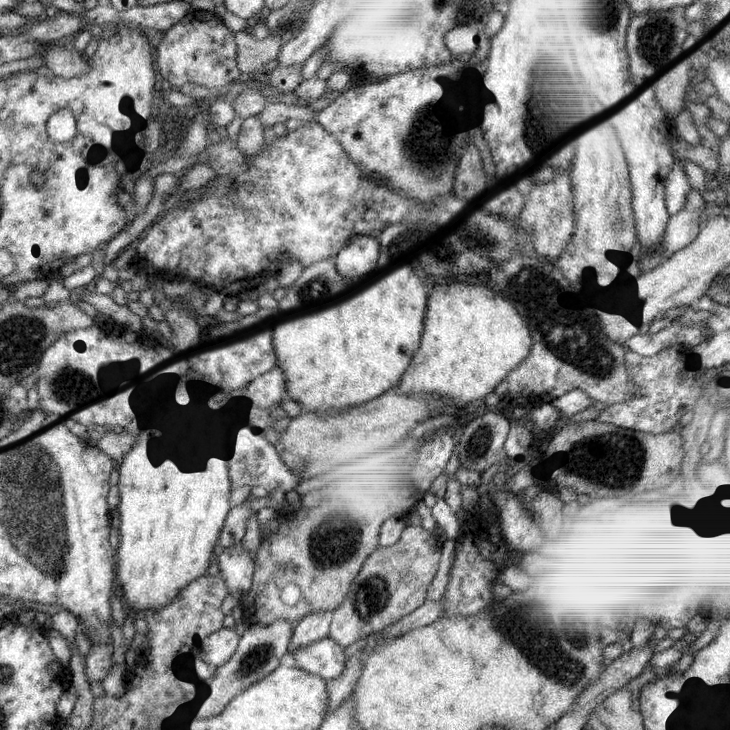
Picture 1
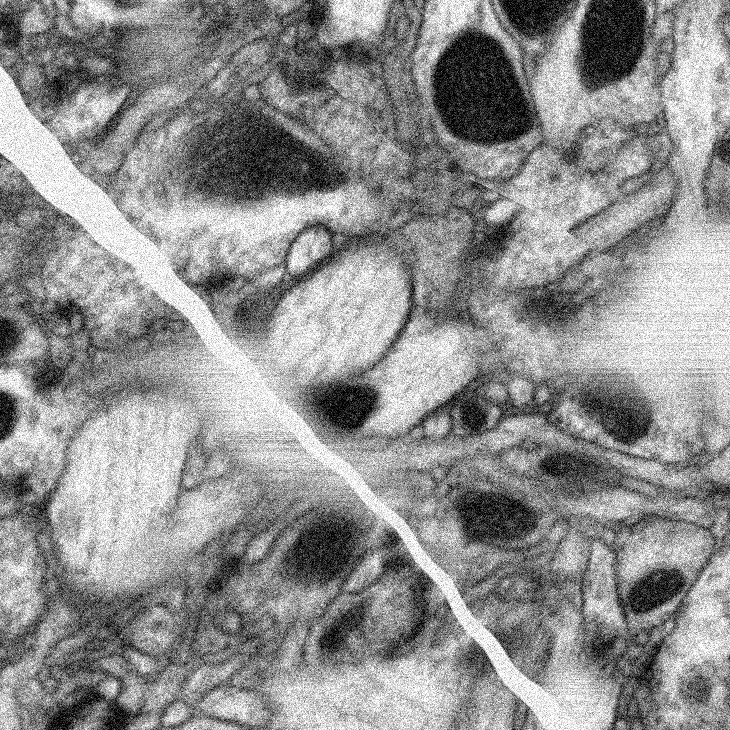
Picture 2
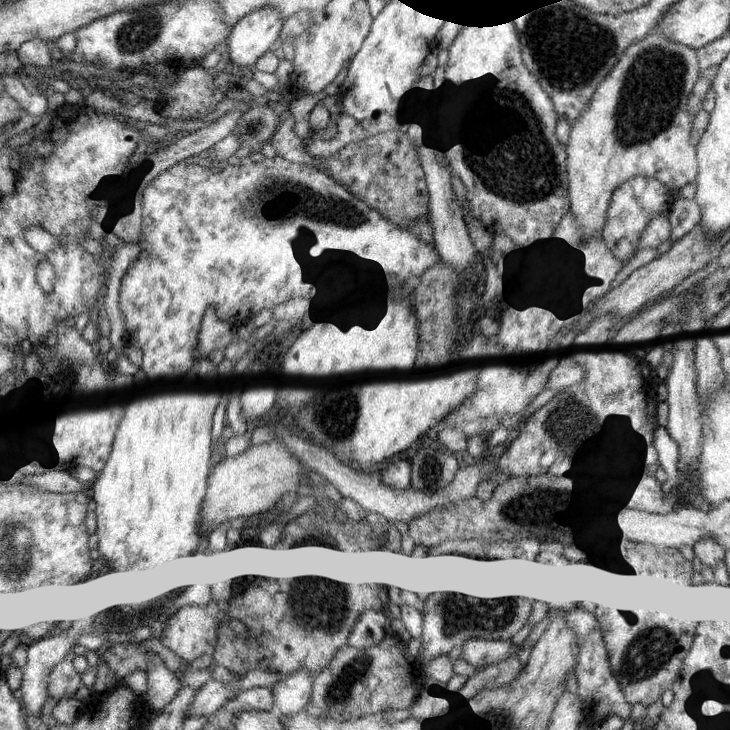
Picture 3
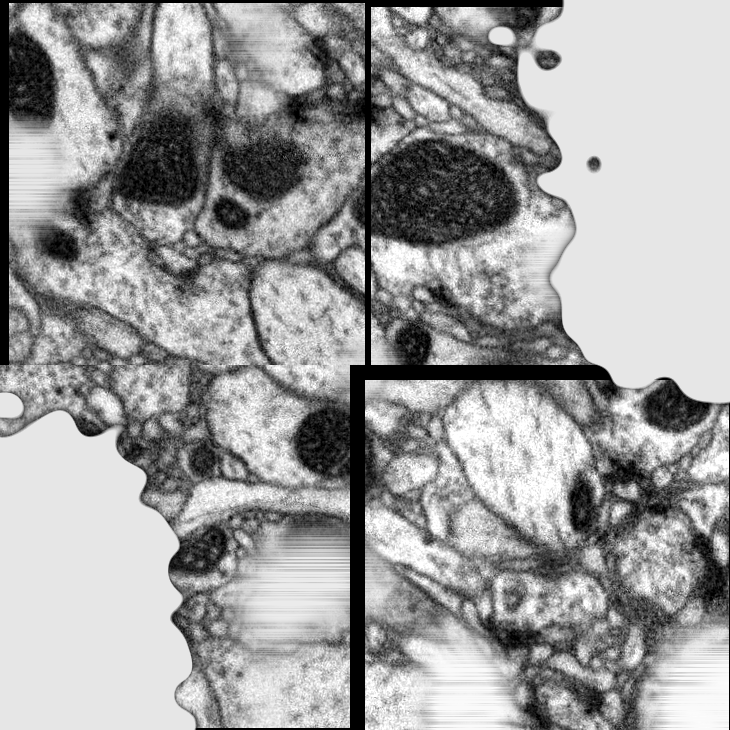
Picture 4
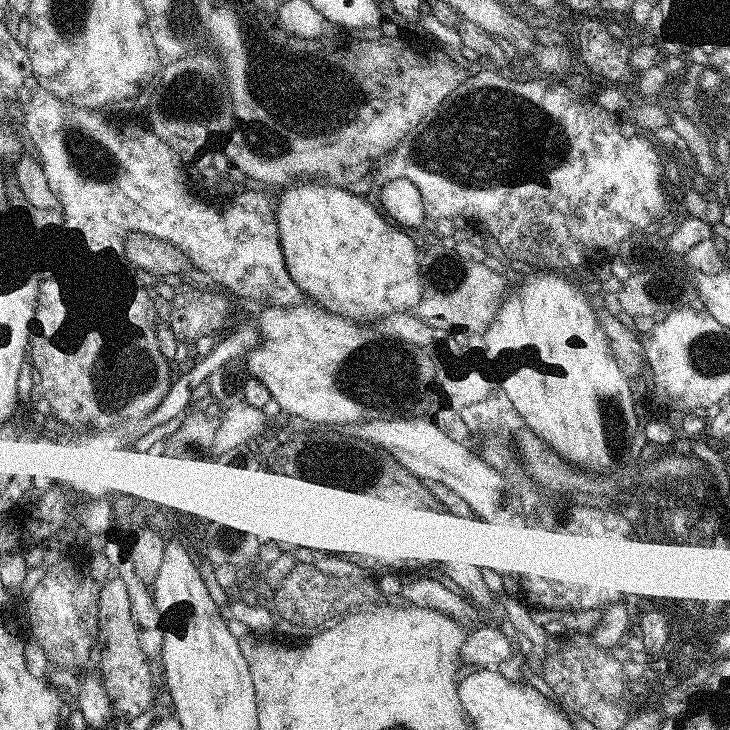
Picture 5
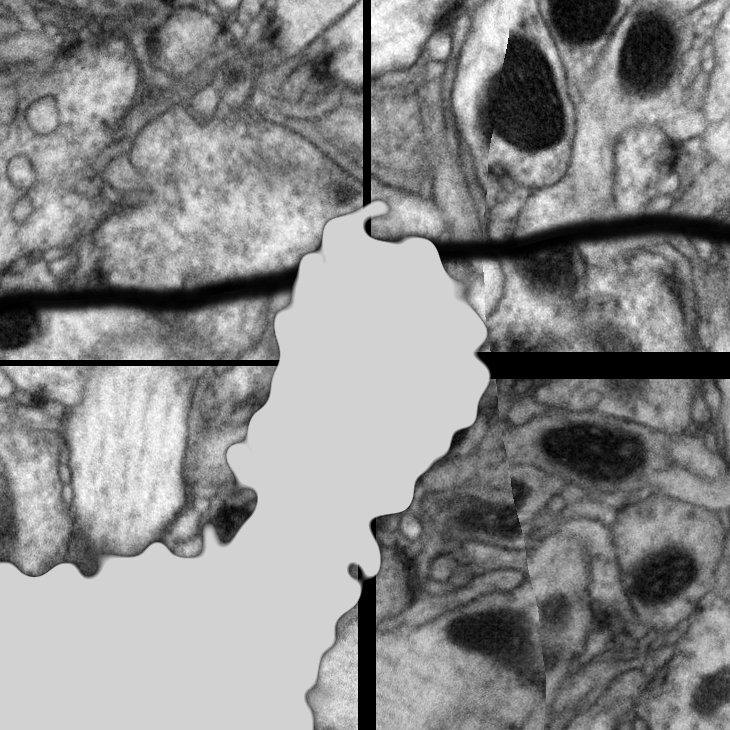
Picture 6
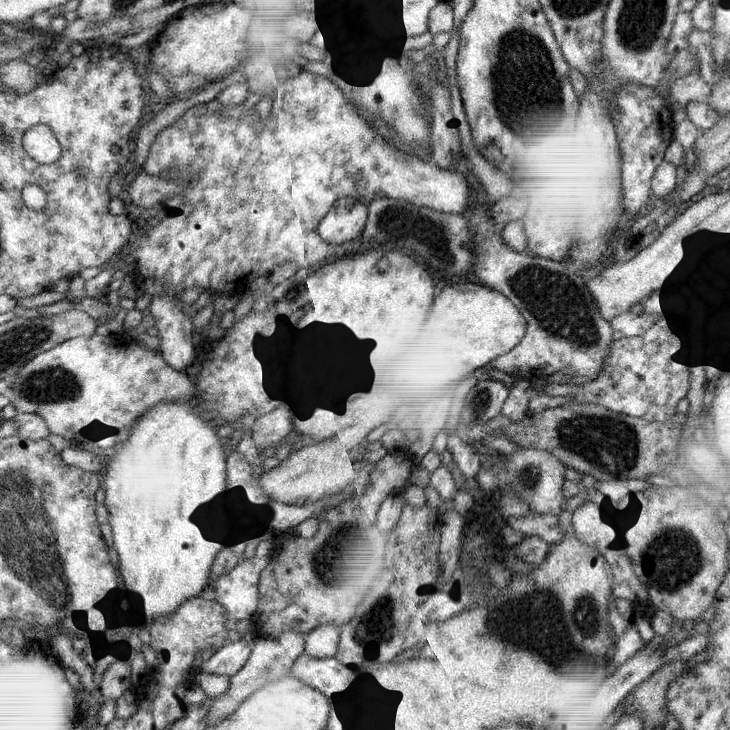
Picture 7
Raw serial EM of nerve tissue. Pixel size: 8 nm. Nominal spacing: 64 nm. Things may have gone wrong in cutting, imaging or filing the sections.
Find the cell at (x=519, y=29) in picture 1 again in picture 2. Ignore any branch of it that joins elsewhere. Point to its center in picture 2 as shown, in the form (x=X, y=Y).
(x=468, y=70)

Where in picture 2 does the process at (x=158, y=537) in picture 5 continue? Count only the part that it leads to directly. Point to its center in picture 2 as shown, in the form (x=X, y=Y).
(x=570, y=560)

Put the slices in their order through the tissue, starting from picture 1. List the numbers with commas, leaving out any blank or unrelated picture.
1, 7, 6, 3, 2, 4, 5

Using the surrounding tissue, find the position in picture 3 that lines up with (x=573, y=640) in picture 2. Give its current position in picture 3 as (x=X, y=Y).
(x=567, y=720)

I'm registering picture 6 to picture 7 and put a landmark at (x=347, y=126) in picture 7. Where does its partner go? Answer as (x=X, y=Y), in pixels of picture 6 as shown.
(x=322, y=179)

